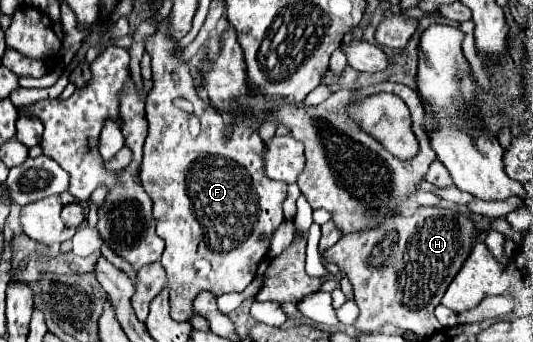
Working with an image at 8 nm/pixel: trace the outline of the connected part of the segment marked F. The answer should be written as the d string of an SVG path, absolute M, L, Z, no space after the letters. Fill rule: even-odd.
M164 17L162 21L156 23L156 31L154 35L146 37L144 39L144 45L146 45L146 51L150 53L152 57L152 81L154 81L154 87L150 89L148 97L146 97L146 119L148 119L148 139L144 143L144 161L142 161L142 169L140 169L140 179L142 179L142 187L144 191L150 195L150 199L154 201L154 219L158 223L158 235L166 241L166 249L162 253L162 267L166 269L166 275L168 275L168 291L170 291L170 315L172 319L176 321L188 321L188 317L192 315L192 299L196 297L196 293L200 291L212 291L214 295L222 295L222 293L230 293L230 291L244 291L252 279L256 277L256 269L258 269L258 263L268 255L268 247L270 247L270 239L274 235L274 231L280 227L280 223L284 221L284 211L282 211L282 205L284 205L284 199L286 199L286 189L288 185L284 181L274 181L266 175L264 171L264 151L266 151L266 145L264 141L260 139L256 127L248 127L248 123L234 123L234 127L230 127L230 133L226 131L226 123L222 119L222 115L218 111L214 111L212 107L204 107L204 101L202 97L198 95L196 91L196 85L194 85L194 79L190 75L190 65L182 59L182 47L180 43L170 35L170 17ZM174 99L188 99L192 103L192 109L182 109L174 103Z

